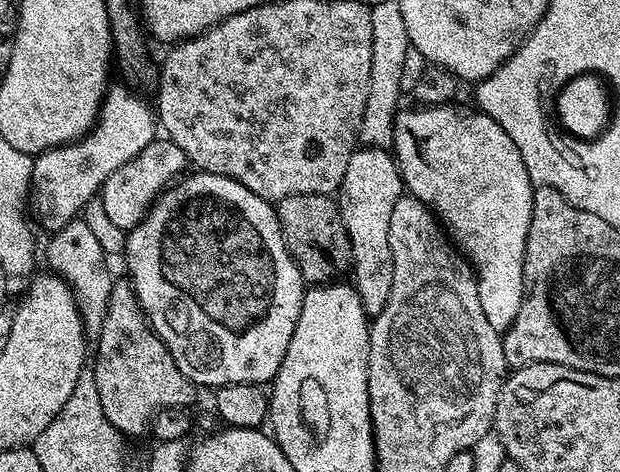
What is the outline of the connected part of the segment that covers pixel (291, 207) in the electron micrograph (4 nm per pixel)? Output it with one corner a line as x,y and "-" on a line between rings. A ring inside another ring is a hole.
294,194
279,200
276,208
284,243
307,284
331,282
351,266
349,234
342,221
339,202
333,196

